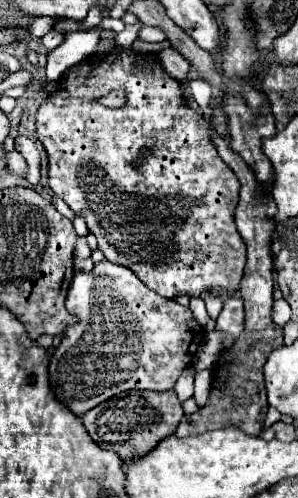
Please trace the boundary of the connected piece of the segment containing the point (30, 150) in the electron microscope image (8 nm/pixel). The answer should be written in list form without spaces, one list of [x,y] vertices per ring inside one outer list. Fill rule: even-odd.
[[[16,136],[16,150],[28,162],[28,184],[36,186],[40,182],[40,152],[36,142],[28,136]]]

